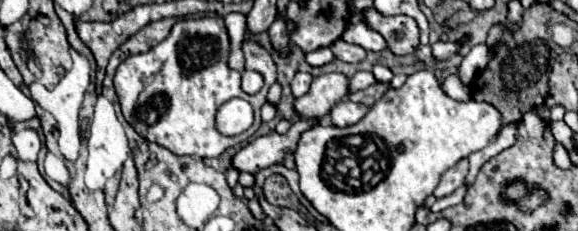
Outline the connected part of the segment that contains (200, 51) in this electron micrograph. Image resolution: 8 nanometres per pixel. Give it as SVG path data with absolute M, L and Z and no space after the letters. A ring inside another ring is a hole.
M201 16L197 20L179 20L167 40L159 42L151 52L129 56L119 64L115 74L115 90L121 102L125 120L141 134L147 142L155 142L179 156L215 158L225 148L249 140L261 124L261 106L269 86L277 80L277 70L271 54L257 42L245 42L245 70L255 70L265 78L265 86L249 96L241 88L241 72L227 66L229 38L219 16ZM233 96L245 98L255 110L255 122L249 130L237 136L223 136L215 126L215 114L221 104Z

